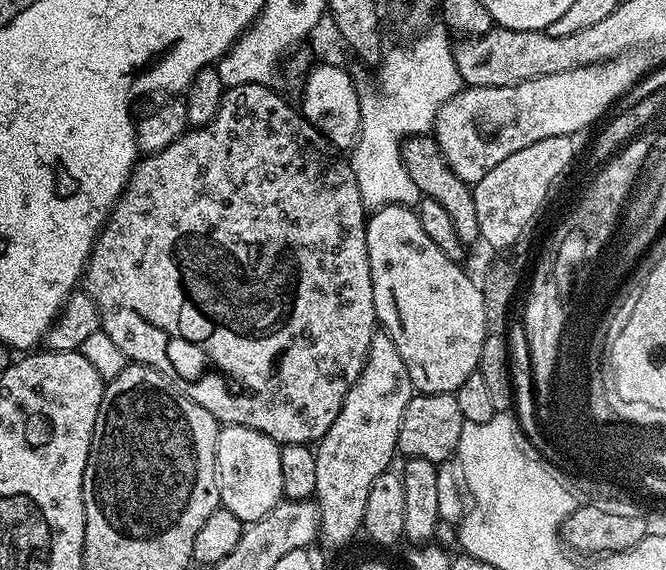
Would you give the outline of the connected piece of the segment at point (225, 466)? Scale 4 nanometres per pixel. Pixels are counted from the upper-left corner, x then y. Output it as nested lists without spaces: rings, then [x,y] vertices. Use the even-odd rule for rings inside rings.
[[[241,424],[221,427],[216,434],[216,481],[220,502],[242,522],[255,522],[270,514],[281,503],[281,445],[253,428]]]

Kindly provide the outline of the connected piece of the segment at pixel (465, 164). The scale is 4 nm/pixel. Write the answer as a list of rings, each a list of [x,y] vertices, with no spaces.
[[[560,76],[560,80],[541,80],[538,77],[501,88],[462,87],[460,92],[449,98],[438,110],[434,125],[436,144],[450,170],[454,170],[458,178],[474,186],[482,178],[486,178],[486,174],[494,170],[498,162],[510,158],[510,154],[518,154],[518,150],[534,146],[534,142],[542,142],[542,138],[563,136],[565,133],[576,134],[579,128],[584,128],[587,124],[595,125],[601,119],[596,114],[596,108],[580,108],[580,100],[572,100],[572,96],[580,92],[576,84],[580,84],[576,76],[568,76],[568,80]]]

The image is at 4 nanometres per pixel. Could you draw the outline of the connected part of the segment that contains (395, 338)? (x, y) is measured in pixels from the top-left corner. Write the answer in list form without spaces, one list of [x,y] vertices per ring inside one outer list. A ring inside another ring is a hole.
[[[399,202],[386,204],[375,209],[376,213],[369,215],[366,220],[366,250],[368,251],[368,261],[370,262],[370,278],[372,279],[372,289],[374,290],[374,310],[379,327],[394,342],[394,346],[398,350],[398,354],[402,358],[402,362],[406,362],[406,370],[412,379],[412,387],[417,393],[426,392],[450,392],[455,394],[458,386],[462,386],[462,382],[466,382],[466,378],[470,378],[472,372],[477,371],[480,367],[480,355],[482,354],[482,346],[484,339],[489,336],[490,328],[488,328],[488,312],[484,309],[484,296],[480,293],[480,288],[460,269],[461,265],[457,261],[451,260],[443,250],[434,242],[434,238],[430,238],[430,234],[426,234],[426,230],[422,230],[422,222],[419,215],[411,207],[405,206]]]

